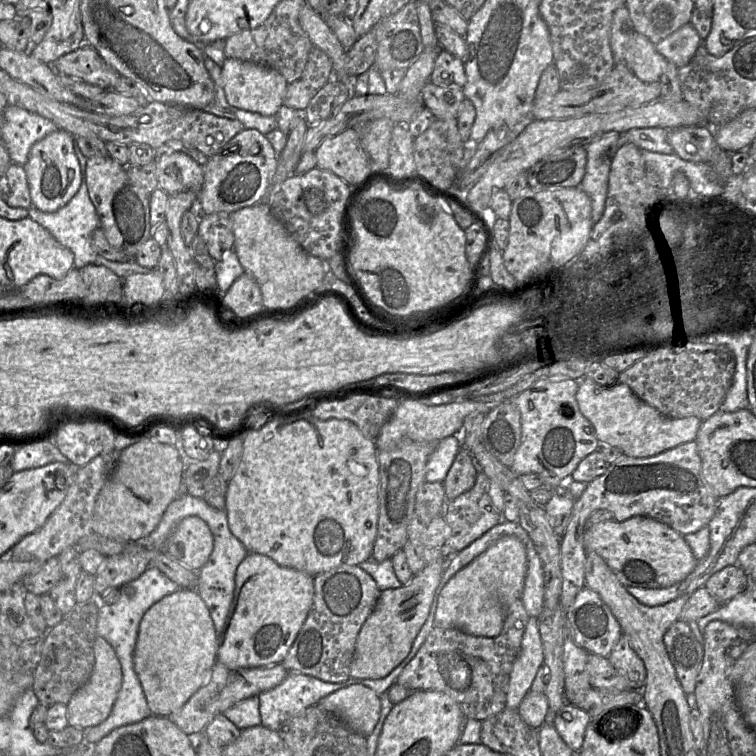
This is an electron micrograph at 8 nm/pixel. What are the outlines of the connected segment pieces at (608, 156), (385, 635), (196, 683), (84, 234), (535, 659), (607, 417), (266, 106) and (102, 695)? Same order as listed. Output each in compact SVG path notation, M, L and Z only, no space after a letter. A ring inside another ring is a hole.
M610 131L588 144L586 172L578 187L591 200L591 221L596 224L603 216L608 192L609 173L615 152L629 143L619 132Z
M446 552L444 559L437 560L414 574L408 584L380 591L373 611L358 634L350 665L350 677L384 678L406 658L414 639L427 620L435 590L439 585L446 564L453 554L456 553Z
M178 589L154 603L143 615L133 651L134 670L153 715L169 716L180 709L208 680L217 661L217 632L208 607L195 589Z
M82 174L80 187L72 199L62 208L55 212L46 213L32 206L28 210L29 217L44 227L49 233L63 246L67 247L74 254L74 268L94 264L104 266L114 272L119 278L125 278L131 274L147 274L152 269L140 266L135 260L126 262L113 262L99 255L92 246L91 235L93 231L101 227L100 219L96 213L96 209L89 197L86 178Z
M530 617L522 637L519 655L511 670L506 708L517 709L519 707L543 664L544 651L537 618Z
M586 378L579 385L576 400L582 415L593 425L599 443L616 447L622 454L634 458L651 457L680 444L695 441L702 424L702 420L695 416L665 416L639 399L624 383L601 389L592 379Z
M226 58L221 66L221 81L228 103L236 108L259 113L263 116L275 116L283 105L287 81L275 69L253 62L235 58Z
M97 635L93 649L95 660L91 675L66 704L68 725L80 729L96 726L108 717L122 683L121 664L111 644Z

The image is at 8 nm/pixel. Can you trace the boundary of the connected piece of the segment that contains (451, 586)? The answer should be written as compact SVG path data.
M515 536L499 538L446 583L438 597L435 627L457 628L473 636L498 636L506 609L513 601L521 599L526 572L524 544Z

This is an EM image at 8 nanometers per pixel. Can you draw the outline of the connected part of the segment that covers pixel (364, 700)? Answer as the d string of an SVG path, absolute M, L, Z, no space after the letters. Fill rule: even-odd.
M352 684L323 697L316 705L336 715L357 733L368 736L380 717L380 697L371 688Z

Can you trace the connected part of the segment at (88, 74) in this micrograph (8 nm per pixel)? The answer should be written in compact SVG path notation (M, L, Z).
M86 43L59 57L54 63L54 69L58 74L82 79L104 90L113 90L120 76L91 45Z

